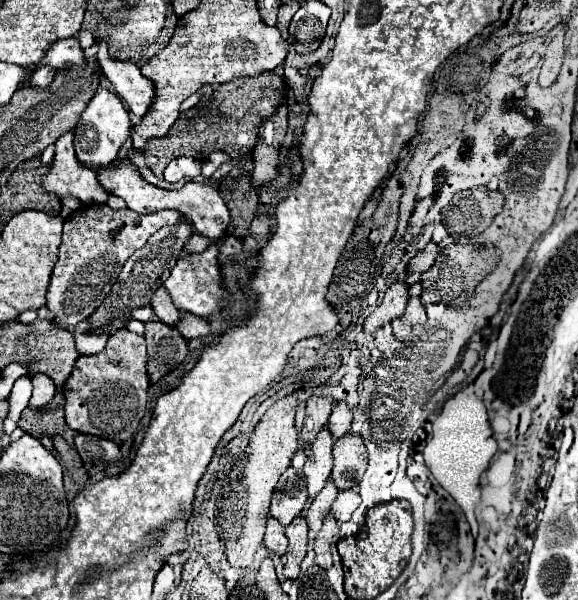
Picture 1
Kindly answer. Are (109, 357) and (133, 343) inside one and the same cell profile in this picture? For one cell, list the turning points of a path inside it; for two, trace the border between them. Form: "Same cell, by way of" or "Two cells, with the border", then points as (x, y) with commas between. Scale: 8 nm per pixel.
Same cell, by way of (122, 352)

